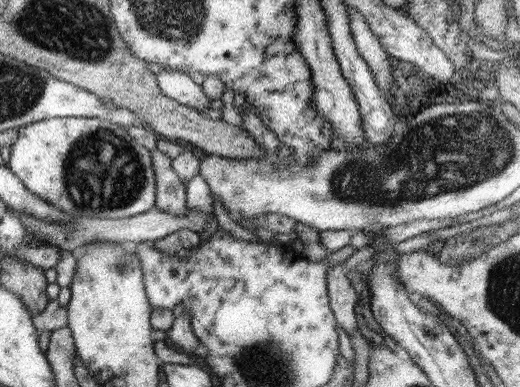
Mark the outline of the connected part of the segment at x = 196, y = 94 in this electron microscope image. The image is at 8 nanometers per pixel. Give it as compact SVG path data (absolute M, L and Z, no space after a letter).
M163 70L156 74L160 92L168 98L190 108L210 108L210 99L203 93L203 87L192 81L185 72Z

